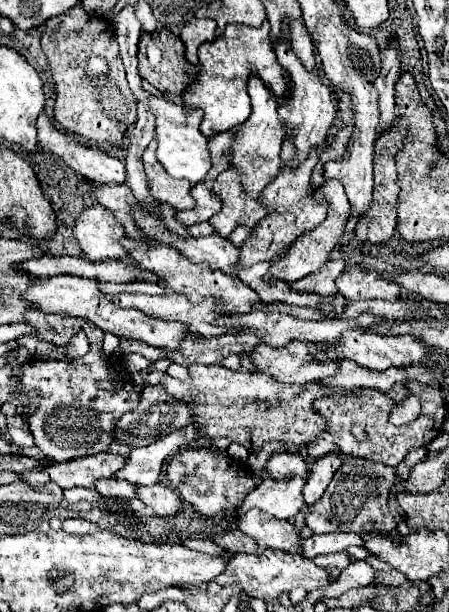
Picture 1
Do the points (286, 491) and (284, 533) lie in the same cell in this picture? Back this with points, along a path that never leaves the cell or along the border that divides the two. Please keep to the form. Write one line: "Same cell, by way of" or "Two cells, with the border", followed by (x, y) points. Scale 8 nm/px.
Two cells, with the border (238, 528), (239, 520), (252, 509), (259, 509), (269, 513), (270, 517), (288, 520)

